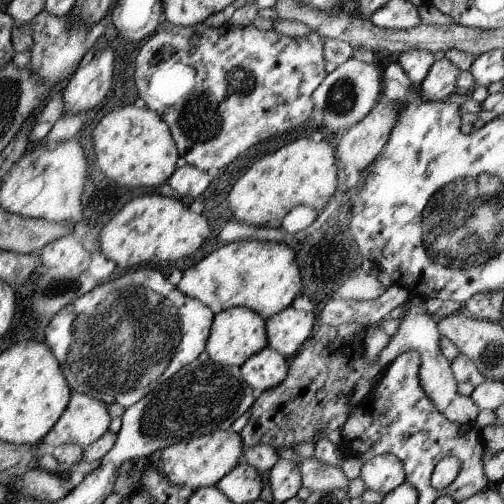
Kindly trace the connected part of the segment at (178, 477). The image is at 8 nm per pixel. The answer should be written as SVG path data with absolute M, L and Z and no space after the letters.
M216 430L210 434L197 436L174 446L161 449L160 468L174 485L189 486L192 490L218 484L228 472L240 463L244 448L240 434L234 430Z

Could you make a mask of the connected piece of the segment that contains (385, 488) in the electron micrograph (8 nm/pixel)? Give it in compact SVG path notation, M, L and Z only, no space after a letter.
M386 452L365 462L359 477L364 480L366 489L386 495L406 480L402 462Z

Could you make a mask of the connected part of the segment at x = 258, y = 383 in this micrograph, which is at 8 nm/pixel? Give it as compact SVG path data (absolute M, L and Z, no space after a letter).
M266 347L244 362L241 373L254 392L264 392L280 386L288 376L288 358L272 347Z

